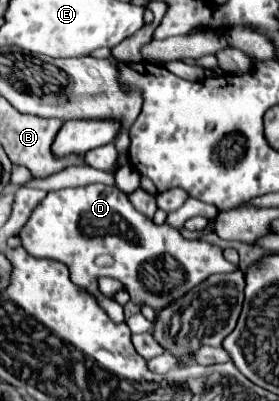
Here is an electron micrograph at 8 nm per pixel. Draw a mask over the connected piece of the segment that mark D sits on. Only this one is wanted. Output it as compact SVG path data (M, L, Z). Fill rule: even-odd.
M102 183L48 193L28 217L24 229L20 229L20 239L30 255L58 259L68 265L72 281L96 295L116 324L125 321L123 306L98 291L98 277L118 279L136 305L146 303L158 311L210 275L238 269L238 265L224 259L218 245L202 239L184 239L178 229L156 225L132 207L126 193Z

